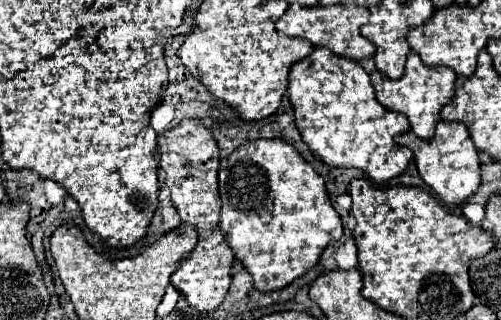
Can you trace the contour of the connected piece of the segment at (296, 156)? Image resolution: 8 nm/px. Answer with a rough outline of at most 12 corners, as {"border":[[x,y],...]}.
{"border":[[282,139],[218,171],[220,229],[260,293],[342,237],[324,179]]}

